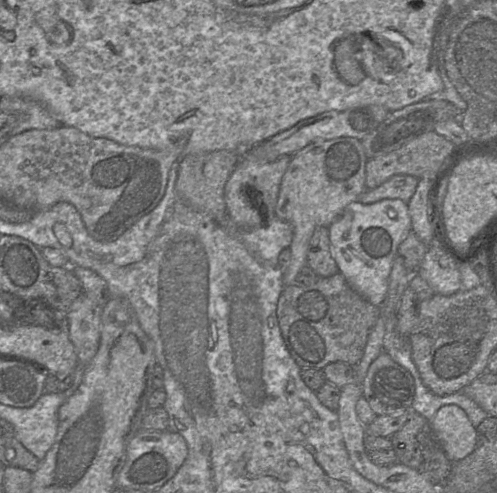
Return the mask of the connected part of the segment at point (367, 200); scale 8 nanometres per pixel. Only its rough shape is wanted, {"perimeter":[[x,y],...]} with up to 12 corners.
{"perimeter":[[394,175],[380,186],[366,189],[362,204],[383,199],[408,203],[419,179]]}

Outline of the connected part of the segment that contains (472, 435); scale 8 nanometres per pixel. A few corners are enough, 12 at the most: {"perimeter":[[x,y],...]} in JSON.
{"perimeter":[[456,405],[429,421],[452,463],[479,445],[476,428]]}

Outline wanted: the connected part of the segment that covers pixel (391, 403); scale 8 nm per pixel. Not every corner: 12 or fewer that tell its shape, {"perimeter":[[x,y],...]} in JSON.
{"perimeter":[[384,351],[362,381],[377,416],[409,412],[411,374]]}

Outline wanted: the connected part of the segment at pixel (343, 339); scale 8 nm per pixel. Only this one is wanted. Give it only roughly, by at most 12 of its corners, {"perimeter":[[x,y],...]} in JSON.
{"perimeter":[[339,272],[284,286],[277,319],[301,369],[355,366],[380,307]]}

